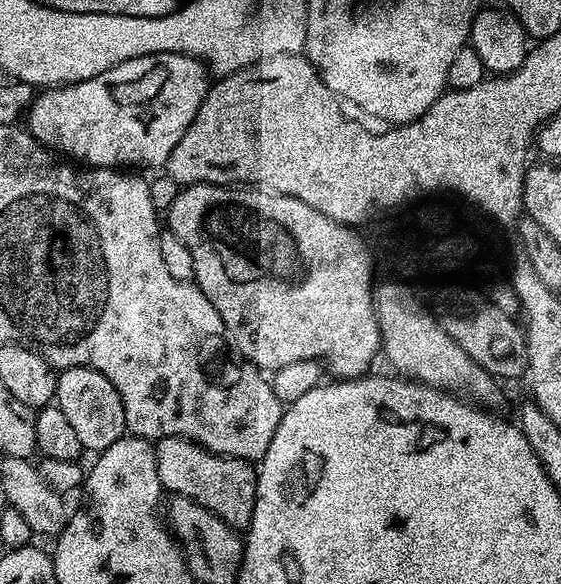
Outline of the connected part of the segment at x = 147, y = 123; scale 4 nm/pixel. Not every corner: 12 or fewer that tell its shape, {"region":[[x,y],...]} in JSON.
{"region":[[132,57],[39,90],[24,127],[87,168],[161,168],[208,71]]}

